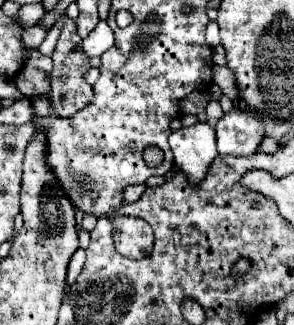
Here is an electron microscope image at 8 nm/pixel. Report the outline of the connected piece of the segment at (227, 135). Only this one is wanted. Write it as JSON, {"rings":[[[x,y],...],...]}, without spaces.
{"rings":[[[233,108],[216,127],[217,152],[223,156],[251,156],[263,138],[263,122],[249,112]]]}

